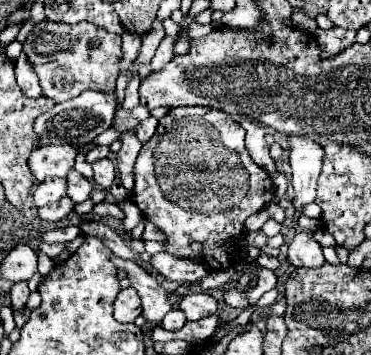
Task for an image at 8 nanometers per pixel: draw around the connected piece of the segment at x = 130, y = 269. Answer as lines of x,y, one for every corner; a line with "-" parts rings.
112,255
114,265
118,269
124,269
128,273
128,279
132,283
132,287
138,291
140,299
142,299
142,317
152,323
154,327
158,327
162,323
162,317
172,309
172,303
168,299
166,289
158,283
156,277
152,277
152,273
148,273
146,269
142,269
140,265
132,263
132,261
124,261
116,255

